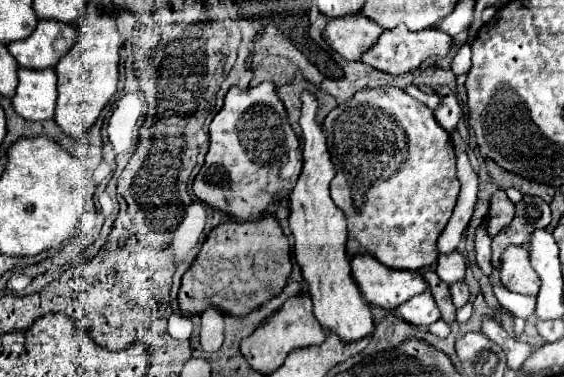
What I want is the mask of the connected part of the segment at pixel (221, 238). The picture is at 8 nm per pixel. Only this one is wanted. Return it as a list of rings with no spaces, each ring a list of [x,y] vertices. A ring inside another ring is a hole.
[[[267,216],[255,222],[243,222],[243,224],[225,222],[213,228],[213,232],[209,232],[207,242],[201,248],[201,254],[195,258],[193,266],[183,274],[183,284],[179,290],[179,308],[183,314],[191,314],[191,316],[203,314],[211,306],[231,316],[247,316],[251,310],[279,296],[289,274],[291,274],[289,240],[283,236],[283,230],[277,218]]]

